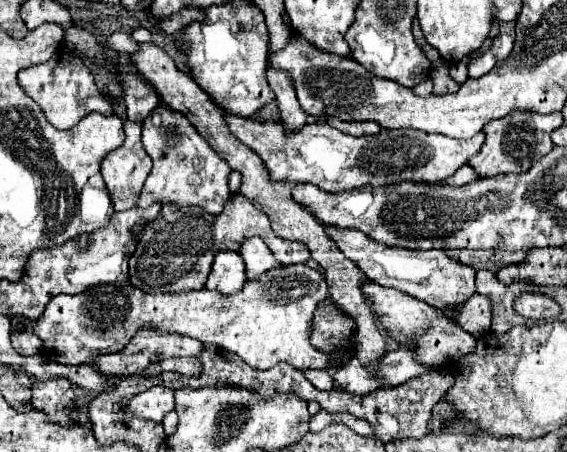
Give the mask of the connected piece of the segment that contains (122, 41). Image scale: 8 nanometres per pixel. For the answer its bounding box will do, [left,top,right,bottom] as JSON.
[107,32,139,54]

